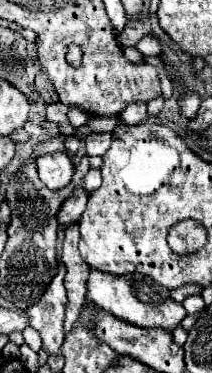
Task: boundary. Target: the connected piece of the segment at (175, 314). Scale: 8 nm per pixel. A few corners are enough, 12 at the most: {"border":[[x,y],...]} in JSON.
{"border":[[91,269],[87,297],[141,329],[187,315],[153,279]]}

